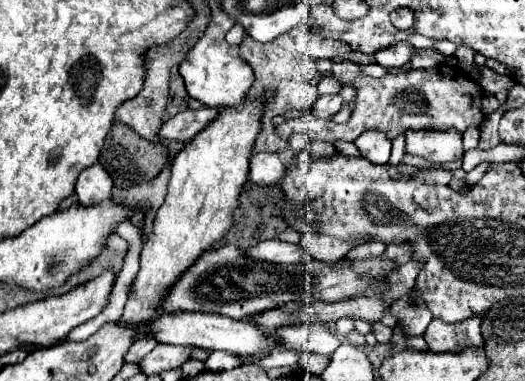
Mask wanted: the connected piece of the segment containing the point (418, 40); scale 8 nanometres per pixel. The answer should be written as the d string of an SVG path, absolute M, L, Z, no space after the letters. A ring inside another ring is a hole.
M410 35L410 39L408 39L408 43L412 45L412 47L416 47L416 49L428 49L428 47L434 47L436 45L436 39L432 39L432 37L422 37L422 35Z

